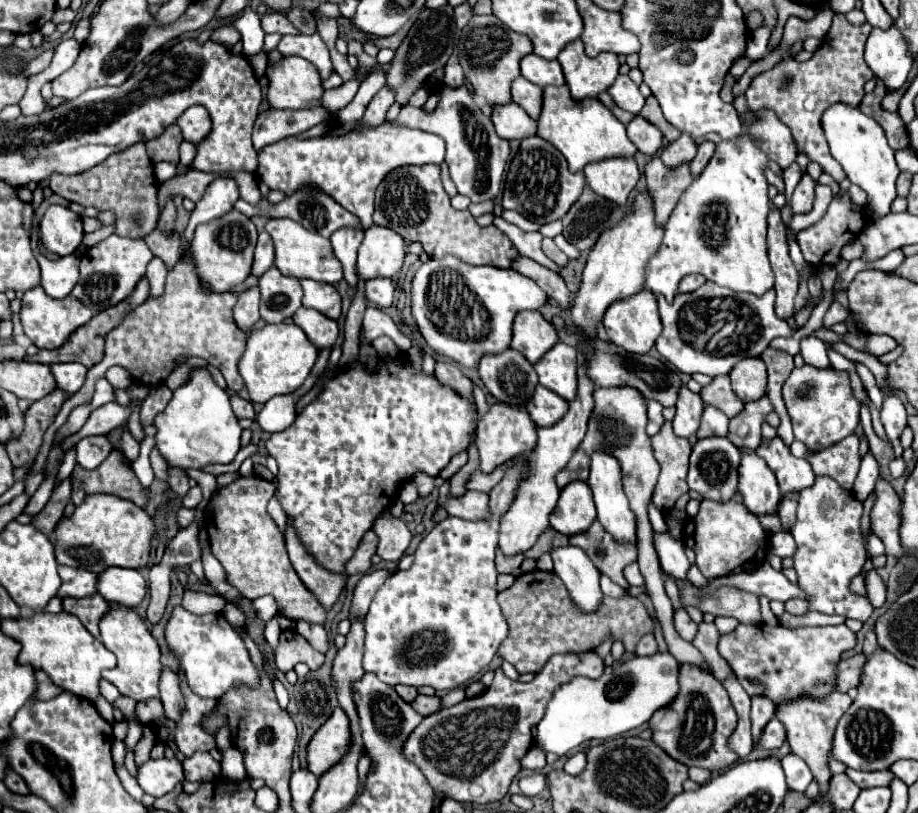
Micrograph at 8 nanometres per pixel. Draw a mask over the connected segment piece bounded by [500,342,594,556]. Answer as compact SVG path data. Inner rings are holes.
M582 342L578 344L578 366L580 366L578 368L578 376L580 376L578 396L570 402L568 414L558 424L554 424L550 428L538 428L538 444L530 452L526 472L524 472L524 476L516 488L516 494L514 494L514 500L512 500L508 512L502 514L500 548L508 556L516 554L516 552L526 552L528 548L532 548L534 542L538 540L538 536L548 528L548 516L554 510L554 506L558 502L558 494L560 494L560 490L556 486L556 474L568 464L570 456L576 452L576 448L580 446L580 442L584 438L586 422L588 422L588 416L594 408L594 400L592 400L594 384L584 374Z

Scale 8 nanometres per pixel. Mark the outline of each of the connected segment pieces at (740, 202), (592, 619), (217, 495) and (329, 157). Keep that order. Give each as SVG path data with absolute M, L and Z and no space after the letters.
M746 130L734 140L722 140L706 170L694 178L670 214L662 246L648 264L644 288L664 294L670 302L678 294L682 276L696 272L734 292L760 296L770 290L774 274L766 254L766 216L770 204L766 168L766 152Z
M532 570L518 576L508 590L498 594L498 604L510 626L510 634L498 648L498 654L514 664L520 674L538 672L550 656L586 652L602 644L606 638L612 642L622 640L626 652L634 654L638 640L646 634L654 634L658 624L638 598L604 598L602 608L594 614L578 612L570 602L566 586L554 572Z
M240 476L236 482L232 482L230 486L224 486L220 490L214 492L214 520L206 518L204 524L208 526L208 534L210 534L210 544L212 544L212 552L218 558L218 562L222 564L224 572L226 572L226 580L228 584L232 584L234 588L238 588L246 598L254 600L258 596L264 594L272 594L276 596L278 602L278 610L290 618L290 620L308 620L308 622L316 622L316 624L324 624L326 620L326 610L322 608L322 604L318 604L314 600L314 592L310 592L300 576L296 576L290 560L288 560L288 552L286 552L286 544L284 544L284 534L278 530L276 522L272 520L272 516L268 514L268 500L274 496L274 484L268 480L254 476Z
M384 120L380 126L358 126L350 134L324 134L316 138L288 136L278 144L270 144L258 152L256 178L270 190L280 190L286 196L298 192L298 188L318 188L334 198L342 208L356 214L364 228L372 224L374 192L378 184L394 168L410 164L442 164L444 162L444 140L414 128Z

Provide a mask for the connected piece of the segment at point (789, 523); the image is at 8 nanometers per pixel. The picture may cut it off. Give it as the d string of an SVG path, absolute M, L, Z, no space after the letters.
M794 492L794 496L782 496L780 506L778 506L778 518L780 524L784 528L784 532L790 532L790 528L794 528L794 512L798 508L798 496L800 492Z

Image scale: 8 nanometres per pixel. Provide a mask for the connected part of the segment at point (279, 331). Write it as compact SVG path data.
M266 324L246 340L246 350L238 362L238 372L246 382L252 402L268 402L276 394L290 394L298 390L310 374L318 358L318 350L296 324Z

